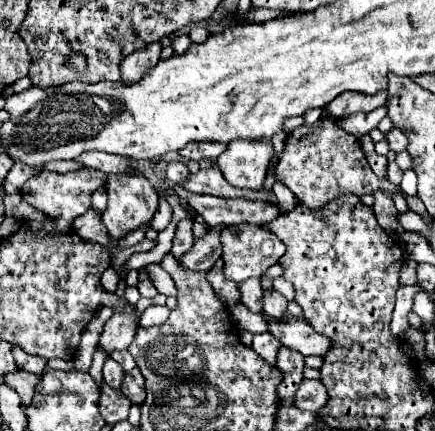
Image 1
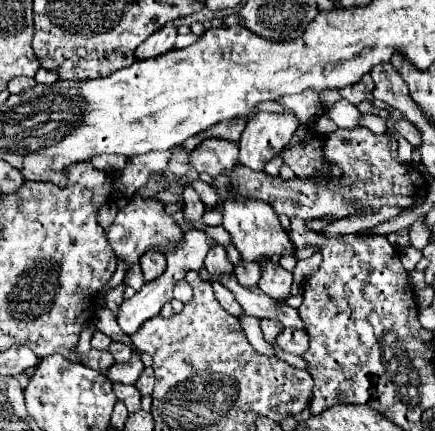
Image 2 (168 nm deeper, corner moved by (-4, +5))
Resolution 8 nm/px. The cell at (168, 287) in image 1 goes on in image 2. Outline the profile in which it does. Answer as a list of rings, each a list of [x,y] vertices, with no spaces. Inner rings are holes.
[[[180,280],[180,282],[176,284],[174,298],[176,298],[176,300],[180,300],[180,302],[188,302],[188,300],[192,298],[192,288],[190,288],[190,284],[188,284],[186,280]]]

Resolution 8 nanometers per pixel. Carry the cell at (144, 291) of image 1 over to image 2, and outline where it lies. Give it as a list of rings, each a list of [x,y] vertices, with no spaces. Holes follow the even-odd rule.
[[[146,252],[140,258],[140,268],[142,268],[142,274],[144,274],[144,282],[156,280],[166,268],[164,254],[160,254],[160,252]]]

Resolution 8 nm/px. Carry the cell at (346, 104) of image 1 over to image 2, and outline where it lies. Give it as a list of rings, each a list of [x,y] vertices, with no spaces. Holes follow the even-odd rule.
[[[364,76],[358,84],[352,84],[348,88],[342,88],[340,90],[340,96],[346,98],[348,102],[352,102],[352,104],[360,104],[360,102],[366,100],[366,96],[372,92],[372,88],[374,88],[372,78],[370,76]]]

